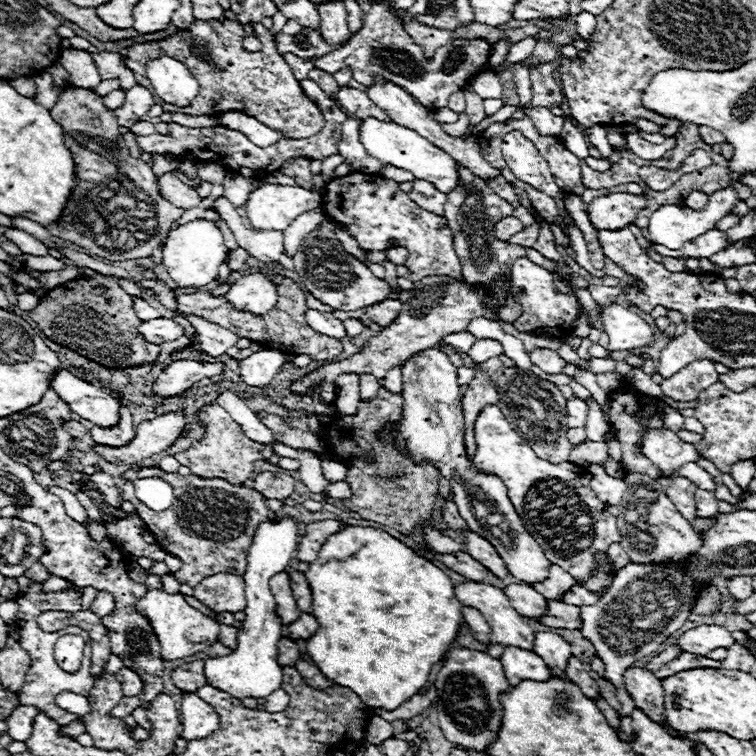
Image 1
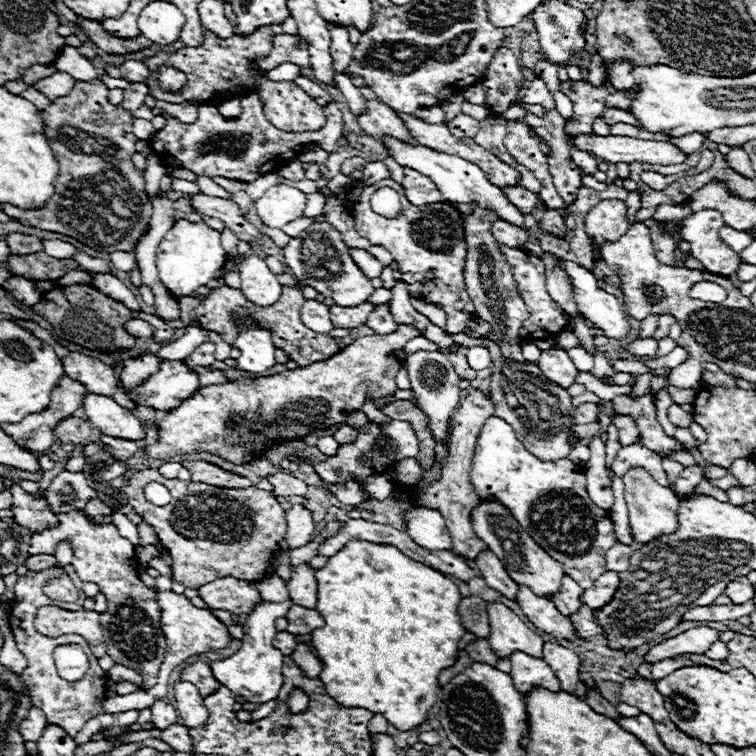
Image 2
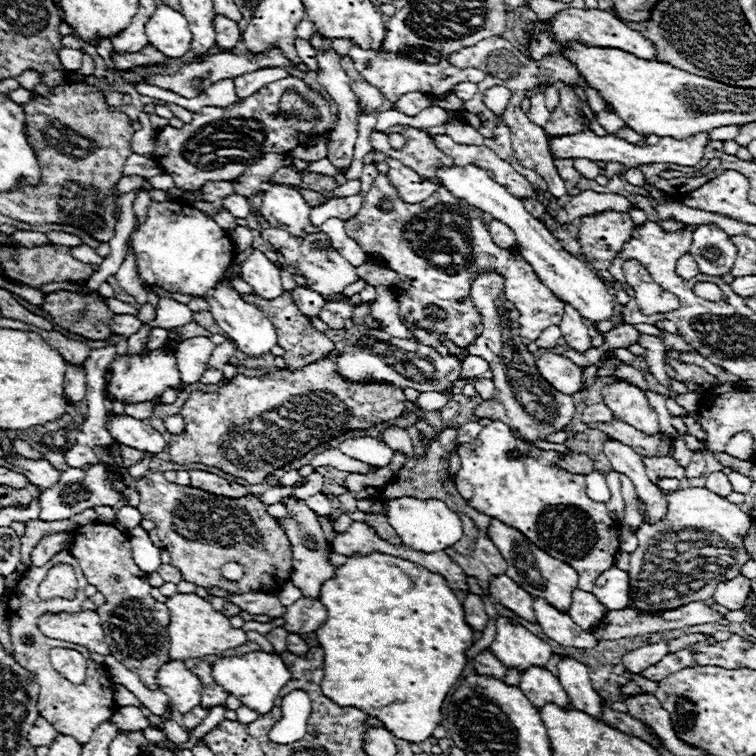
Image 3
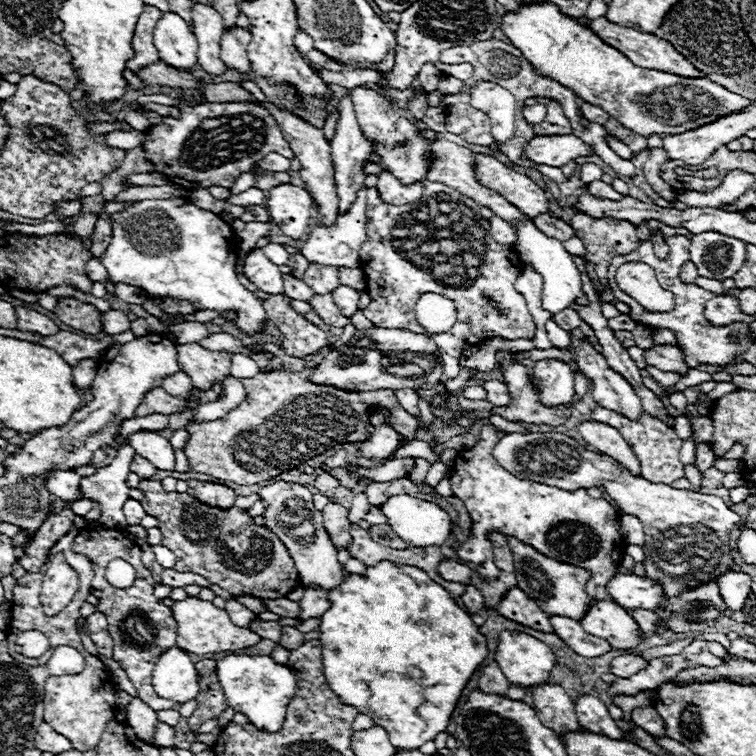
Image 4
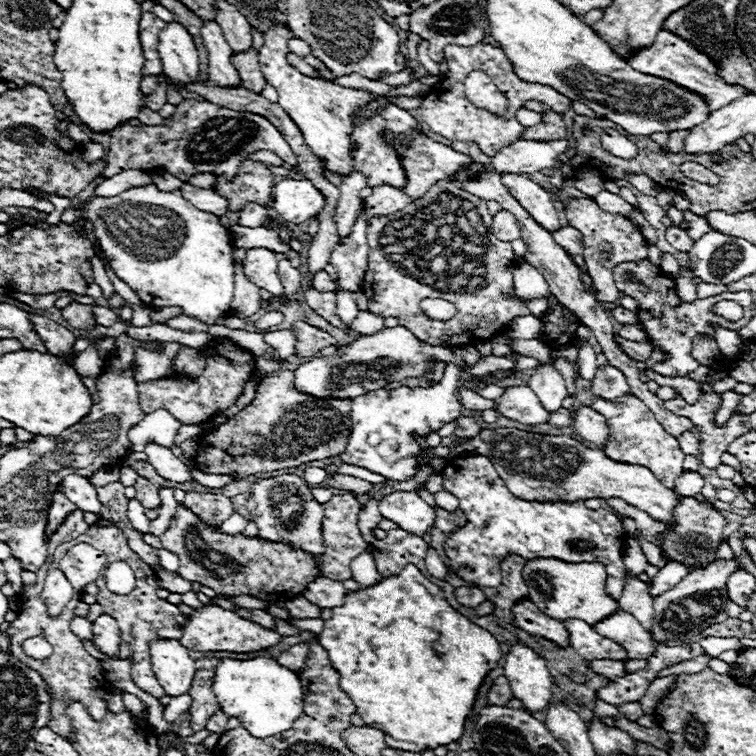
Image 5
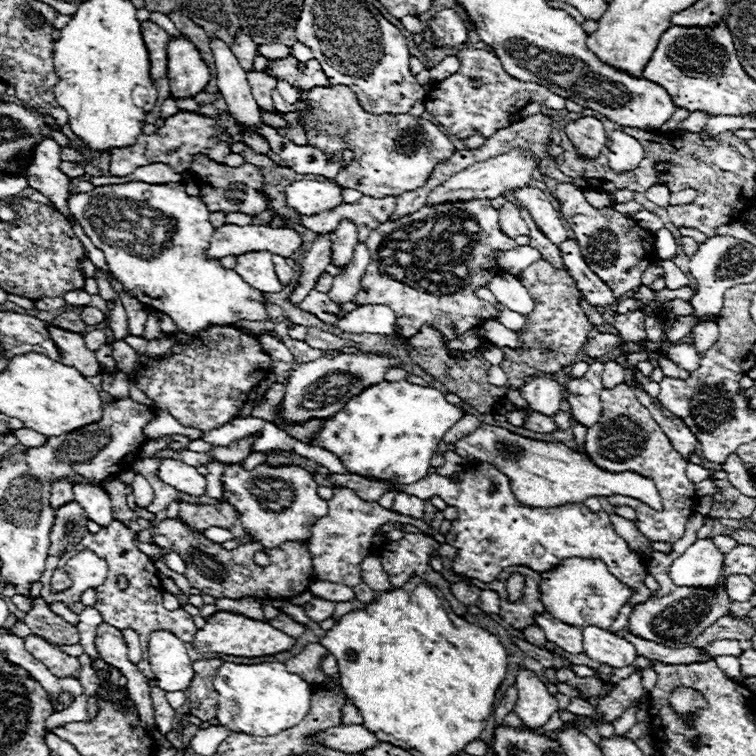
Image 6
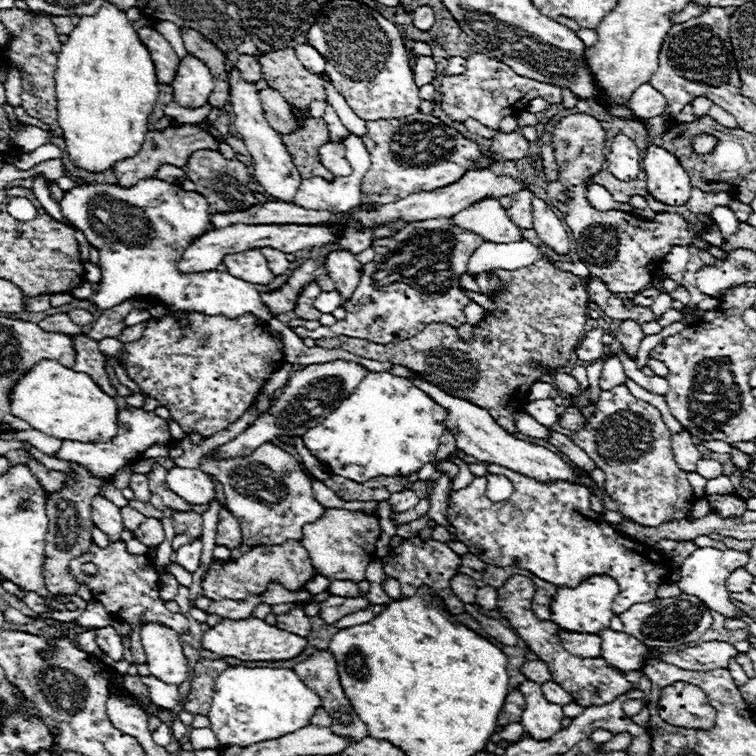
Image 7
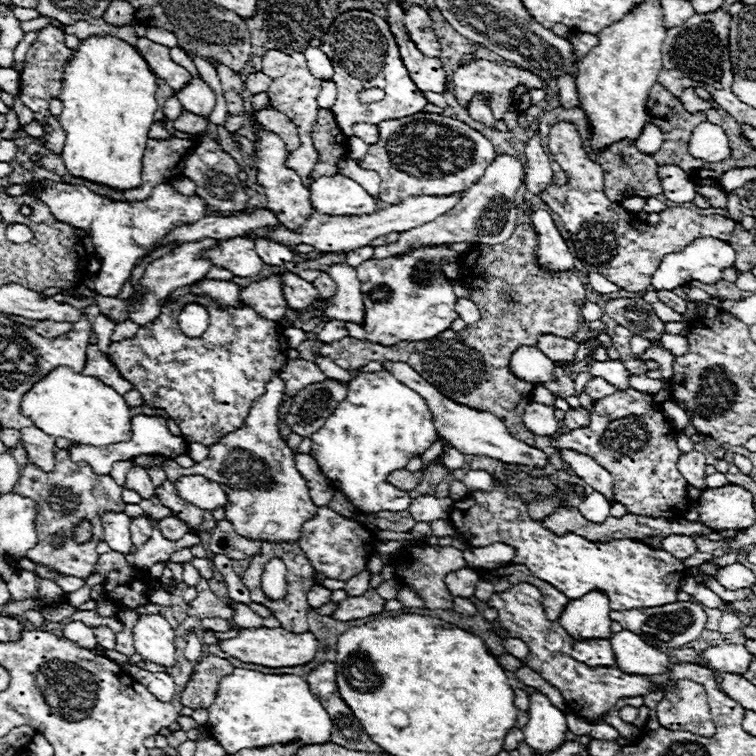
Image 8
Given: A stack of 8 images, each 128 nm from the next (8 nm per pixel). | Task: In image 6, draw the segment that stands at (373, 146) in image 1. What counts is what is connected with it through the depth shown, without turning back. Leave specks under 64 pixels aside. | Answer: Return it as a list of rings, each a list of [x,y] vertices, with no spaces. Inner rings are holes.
[[[502,273],[494,276],[494,280],[488,282],[488,288],[496,296],[498,302],[502,302],[504,306],[508,306],[514,312],[528,314],[534,308],[534,302],[530,298],[528,290],[524,290],[522,284],[518,284],[516,277],[511,274]]]

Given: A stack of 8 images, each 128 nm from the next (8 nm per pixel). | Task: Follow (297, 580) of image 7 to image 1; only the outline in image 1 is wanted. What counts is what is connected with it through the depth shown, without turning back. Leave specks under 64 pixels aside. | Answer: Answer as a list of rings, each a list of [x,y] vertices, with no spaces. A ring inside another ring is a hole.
[[[144,468],[136,474],[142,476],[156,476],[166,480],[174,488],[174,504],[164,512],[154,512],[142,504],[136,494],[132,482],[126,482],[120,486],[122,498],[132,502],[136,508],[136,514],[144,520],[146,528],[156,536],[156,542],[172,556],[178,556],[182,560],[182,568],[174,574],[180,584],[196,586],[206,576],[214,574],[238,574],[242,576],[246,570],[246,556],[254,540],[254,532],[258,524],[272,520],[274,512],[268,508],[268,500],[246,486],[232,486],[224,480],[210,480],[200,478],[194,474],[180,476],[180,474],[166,474],[160,468]]]

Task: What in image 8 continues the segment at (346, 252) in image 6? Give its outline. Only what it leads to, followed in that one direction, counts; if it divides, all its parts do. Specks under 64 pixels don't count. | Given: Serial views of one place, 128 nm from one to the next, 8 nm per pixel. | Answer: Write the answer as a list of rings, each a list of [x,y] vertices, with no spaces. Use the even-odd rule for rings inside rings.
[[[342,262],[342,264],[334,264],[328,274],[336,282],[338,292],[334,298],[330,298],[330,308],[326,308],[320,326],[324,326],[330,320],[354,322],[362,326],[366,312],[364,312],[364,298],[360,290],[360,280],[356,276],[356,268]]]

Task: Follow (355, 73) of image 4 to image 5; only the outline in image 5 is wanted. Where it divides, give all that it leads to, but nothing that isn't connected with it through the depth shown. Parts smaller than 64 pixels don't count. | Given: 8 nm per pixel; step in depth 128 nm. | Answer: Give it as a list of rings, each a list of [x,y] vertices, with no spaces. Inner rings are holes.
[[[406,68],[402,72],[398,72],[396,76],[390,76],[390,78],[384,78],[384,82],[388,82],[390,86],[398,86],[398,84],[410,84],[414,78],[414,70],[412,68]]]

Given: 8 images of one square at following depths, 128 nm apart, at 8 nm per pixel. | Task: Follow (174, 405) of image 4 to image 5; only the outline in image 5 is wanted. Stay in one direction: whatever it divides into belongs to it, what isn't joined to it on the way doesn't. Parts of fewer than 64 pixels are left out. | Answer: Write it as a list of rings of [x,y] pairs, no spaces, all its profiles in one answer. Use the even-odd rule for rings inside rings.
[[[228,338],[210,340],[202,348],[202,354],[206,358],[206,368],[202,370],[202,374],[196,380],[174,372],[172,376],[164,376],[158,380],[138,384],[142,410],[154,412],[154,410],[162,408],[162,410],[168,410],[180,424],[202,424],[202,422],[208,422],[210,418],[218,416],[222,410],[230,408],[242,396],[244,384],[250,378],[254,378],[254,372],[256,372],[254,356]]]

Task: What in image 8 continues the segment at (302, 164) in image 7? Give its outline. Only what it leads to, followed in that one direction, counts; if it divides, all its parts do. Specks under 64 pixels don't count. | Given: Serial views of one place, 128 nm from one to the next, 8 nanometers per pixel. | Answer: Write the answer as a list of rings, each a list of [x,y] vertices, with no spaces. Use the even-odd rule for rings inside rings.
[[[324,108],[318,112],[318,122],[314,124],[312,138],[320,154],[320,164],[314,168],[312,176],[320,178],[320,176],[338,174],[338,162],[344,156],[348,156],[348,138],[338,128],[330,108]]]

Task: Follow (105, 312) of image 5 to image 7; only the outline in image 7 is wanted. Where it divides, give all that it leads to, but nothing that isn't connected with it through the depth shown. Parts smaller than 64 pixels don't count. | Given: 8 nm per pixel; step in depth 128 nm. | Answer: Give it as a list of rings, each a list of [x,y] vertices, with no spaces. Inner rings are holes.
[[[74,308],[74,310],[66,312],[66,314],[70,316],[70,320],[72,320],[74,324],[80,324],[80,326],[86,326],[86,324],[92,322],[92,314],[90,314],[88,310],[82,310],[82,308]]]

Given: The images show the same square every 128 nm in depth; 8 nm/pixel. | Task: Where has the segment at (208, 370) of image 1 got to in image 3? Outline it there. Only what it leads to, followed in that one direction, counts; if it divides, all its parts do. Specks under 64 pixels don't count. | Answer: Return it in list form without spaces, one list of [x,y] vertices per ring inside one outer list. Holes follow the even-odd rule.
[[[156,348],[146,356],[140,354],[124,354],[124,356],[114,356],[114,360],[108,364],[108,370],[112,372],[110,382],[106,386],[108,398],[110,400],[120,400],[122,404],[136,404],[144,400],[154,400],[160,396],[168,386],[178,388],[180,378],[178,378],[178,364],[174,354],[166,354],[164,348]],[[181,414],[166,417],[165,427],[171,434],[180,434],[185,429],[185,423]]]

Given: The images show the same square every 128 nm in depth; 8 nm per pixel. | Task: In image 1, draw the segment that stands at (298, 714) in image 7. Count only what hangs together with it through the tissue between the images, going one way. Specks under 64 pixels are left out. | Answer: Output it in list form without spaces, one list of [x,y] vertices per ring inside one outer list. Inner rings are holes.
[[[278,520],[274,524],[260,524],[256,530],[252,550],[248,552],[248,568],[246,568],[246,618],[242,620],[242,628],[238,630],[236,650],[226,658],[208,658],[204,664],[204,674],[208,684],[220,688],[236,698],[266,698],[274,690],[282,686],[282,668],[276,660],[276,642],[282,636],[282,620],[276,614],[276,604],[271,593],[269,580],[275,574],[288,567],[292,553],[296,550],[296,522],[294,520]]]

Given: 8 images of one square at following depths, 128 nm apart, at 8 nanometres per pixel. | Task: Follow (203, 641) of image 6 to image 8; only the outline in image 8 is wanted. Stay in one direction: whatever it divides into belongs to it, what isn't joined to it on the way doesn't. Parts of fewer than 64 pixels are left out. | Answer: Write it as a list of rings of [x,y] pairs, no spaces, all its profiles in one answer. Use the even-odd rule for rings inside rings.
[[[242,628],[238,638],[228,638],[220,642],[220,648],[228,652],[230,656],[258,666],[268,668],[284,668],[284,666],[304,666],[314,660],[318,652],[318,640],[312,636],[312,632],[288,632],[284,628]]]

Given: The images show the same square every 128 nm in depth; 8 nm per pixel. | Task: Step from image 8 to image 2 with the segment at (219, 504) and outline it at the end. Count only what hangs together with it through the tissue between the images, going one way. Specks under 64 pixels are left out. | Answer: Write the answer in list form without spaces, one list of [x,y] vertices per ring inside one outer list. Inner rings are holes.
[[[88,394],[84,400],[84,410],[90,416],[90,422],[94,424],[94,428],[98,428],[106,436],[124,438],[124,440],[144,440],[146,438],[146,432],[140,420],[126,408],[118,406],[108,396]]]

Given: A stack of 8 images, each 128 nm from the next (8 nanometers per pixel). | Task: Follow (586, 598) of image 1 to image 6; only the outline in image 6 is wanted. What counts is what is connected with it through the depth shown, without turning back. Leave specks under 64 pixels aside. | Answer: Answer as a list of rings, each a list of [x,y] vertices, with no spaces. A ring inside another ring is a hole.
[[[710,538],[696,540],[670,568],[670,578],[676,586],[716,590],[722,578],[724,554]]]

